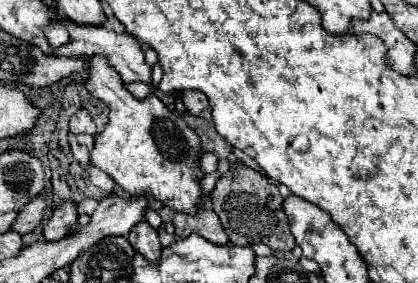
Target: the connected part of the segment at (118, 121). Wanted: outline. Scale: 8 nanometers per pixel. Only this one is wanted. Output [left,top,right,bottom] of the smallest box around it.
[84,56,204,214]

